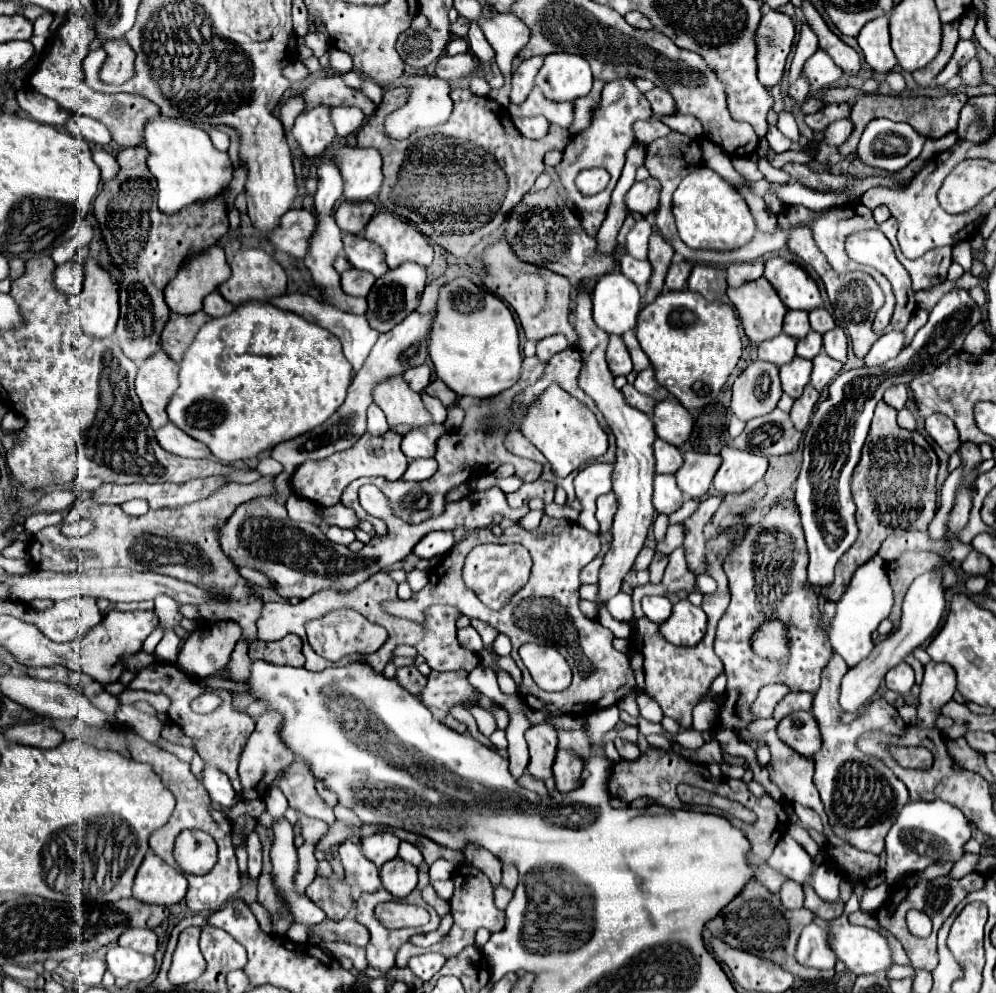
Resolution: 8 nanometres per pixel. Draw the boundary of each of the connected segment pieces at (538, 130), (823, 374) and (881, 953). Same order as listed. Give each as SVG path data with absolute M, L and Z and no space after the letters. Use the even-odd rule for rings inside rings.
M536 116L536 118L512 118L514 126L518 128L518 132L526 138L532 138L532 140L540 140L542 136L546 136L548 128L550 128L550 122L542 116Z
M820 352L812 362L814 362L814 370L812 370L810 384L818 388L818 392L822 392L838 376L838 372L842 370L842 364L830 358L826 352Z
M852 892L842 916L832 922L818 918L818 926L832 932L832 940L828 944L848 970L854 974L874 974L890 964L890 948L884 938L878 938L876 946L872 944L866 948L866 928L852 926L848 921L848 915L856 910L859 910L859 900Z

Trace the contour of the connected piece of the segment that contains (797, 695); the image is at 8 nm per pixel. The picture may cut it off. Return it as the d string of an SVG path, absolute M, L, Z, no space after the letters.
M790 692L782 700L782 704L778 704L778 708L774 710L774 718L782 720L784 716L788 716L794 710L806 710L806 712L810 712L812 710L812 700L814 700L814 696L808 694L808 692Z

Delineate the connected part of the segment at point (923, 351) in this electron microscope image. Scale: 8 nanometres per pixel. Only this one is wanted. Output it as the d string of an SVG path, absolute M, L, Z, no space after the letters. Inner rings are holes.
M954 288L950 294L946 294L930 312L930 318L926 322L926 326L922 326L914 340L892 360L888 360L886 364L878 366L878 368L858 368L858 370L848 370L842 372L828 388L828 398L824 402L818 404L810 428L804 432L804 462L796 480L796 506L802 518L802 528L806 534L806 544L808 544L808 554L810 554L810 566L808 566L808 584L810 586L826 586L830 584L830 580L834 578L834 566L840 560L840 556L854 544L856 536L858 536L858 526L856 526L856 506L852 500L852 472L860 460L860 450L864 446L868 428L870 428L870 420L872 420L872 412L878 400L882 400L884 392L890 386L896 384L910 384L916 376L920 374L930 374L934 372L940 364L948 362L950 356L956 356L962 350L962 342L966 338L966 334L970 332L970 328L980 322L980 308L972 302L970 294L966 290Z

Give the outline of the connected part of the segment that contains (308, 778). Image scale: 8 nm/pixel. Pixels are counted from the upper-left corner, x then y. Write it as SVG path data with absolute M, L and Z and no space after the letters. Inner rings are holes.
M302 760L294 762L290 768L286 768L284 776L282 776L282 792L290 802L290 808L312 816L312 818L320 818L326 824L334 822L334 812L332 808L318 796L316 792L316 778L310 772L308 764Z

